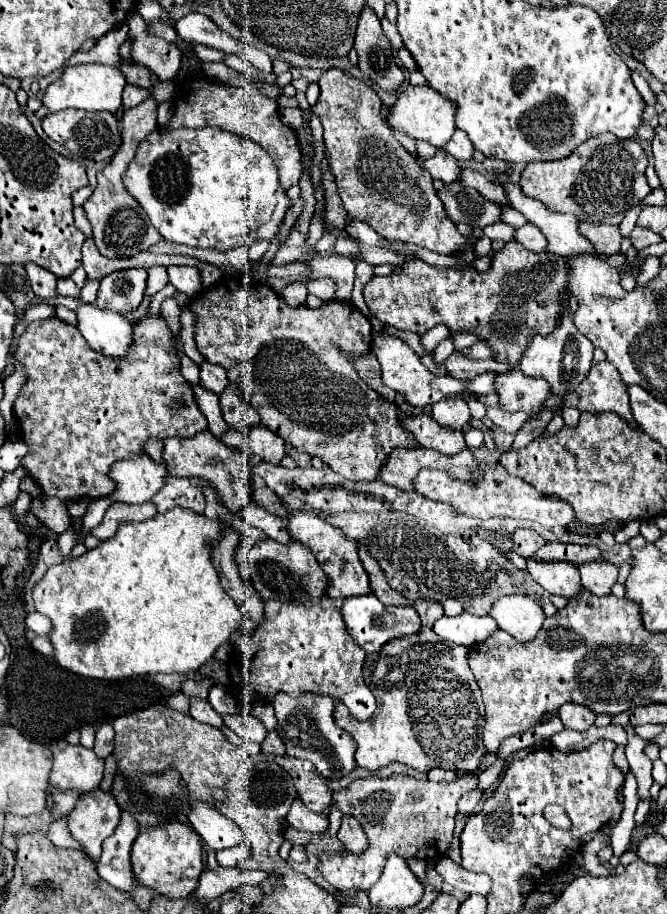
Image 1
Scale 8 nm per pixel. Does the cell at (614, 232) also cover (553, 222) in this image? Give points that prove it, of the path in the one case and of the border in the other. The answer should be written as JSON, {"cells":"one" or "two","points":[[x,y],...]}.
{"cells":"two","points":[[579,222],[578,229],[580,235],[582,235],[582,237],[585,237],[588,241],[591,241],[593,248],[596,250],[596,253],[599,254]]}

